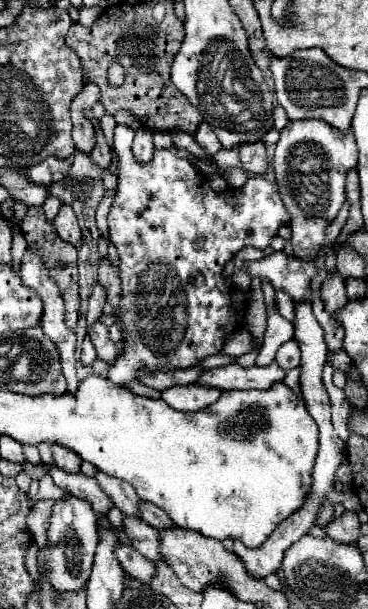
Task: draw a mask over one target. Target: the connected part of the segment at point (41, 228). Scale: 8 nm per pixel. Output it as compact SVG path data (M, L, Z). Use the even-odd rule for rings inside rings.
M29 207L27 209L27 215L23 221L19 221L19 227L27 239L27 247L29 251L35 251L45 267L51 271L51 277L53 281L57 283L63 299L65 299L65 321L67 321L67 327L75 329L77 327L77 317L79 317L79 305L81 305L81 299L79 299L79 283L77 283L77 247L71 245L71 243L65 243L63 239L59 239L59 235L55 233L53 225L47 223L47 217L43 215L43 209L41 207Z

